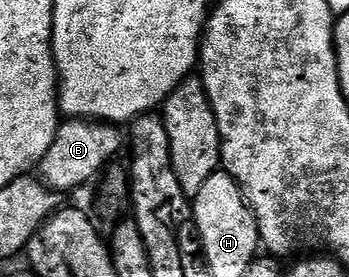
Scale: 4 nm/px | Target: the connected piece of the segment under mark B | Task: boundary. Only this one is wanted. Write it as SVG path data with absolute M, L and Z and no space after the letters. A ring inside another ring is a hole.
M73 118L61 121L59 128L56 129L54 144L50 144L46 156L42 156L42 160L38 163L40 181L57 192L76 190L79 186L86 185L100 169L101 173L115 159L112 157L123 146L125 149L126 138L122 130L120 134L120 130L119 125L99 120Z

